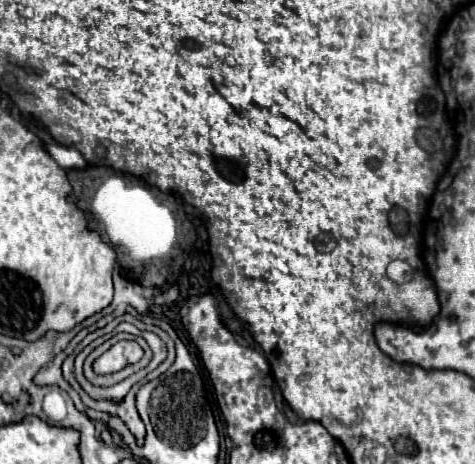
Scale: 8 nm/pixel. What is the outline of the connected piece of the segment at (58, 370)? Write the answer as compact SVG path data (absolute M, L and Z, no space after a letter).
M60 354L60 356L56 356L54 358L54 364L52 366L48 366L48 368L42 368L40 372L38 372L38 376L36 376L36 384L56 384L56 386L60 386L62 390L66 390L70 396L72 396L72 400L74 400L74 388L64 380L64 376L62 376L62 360L66 358L66 354Z

